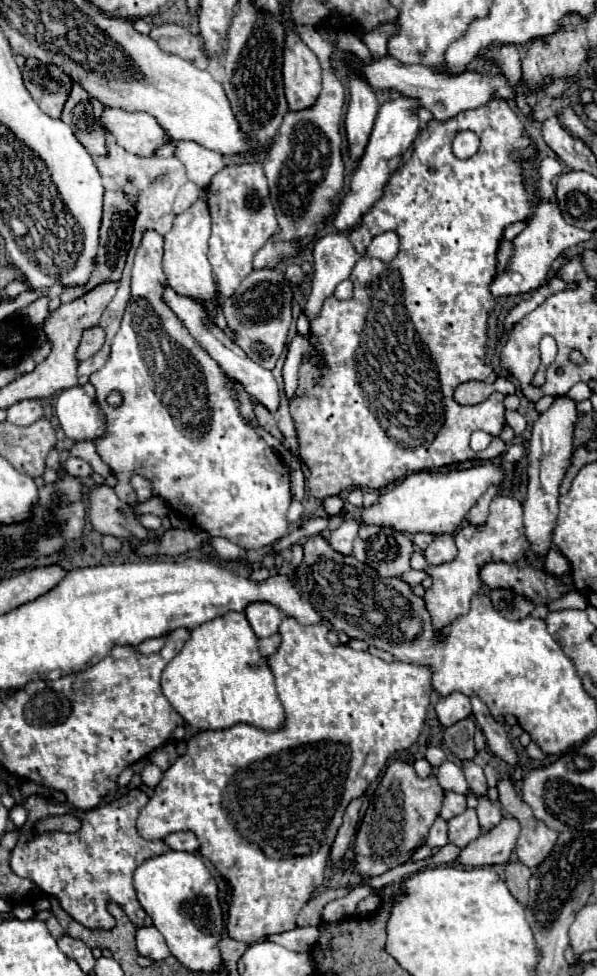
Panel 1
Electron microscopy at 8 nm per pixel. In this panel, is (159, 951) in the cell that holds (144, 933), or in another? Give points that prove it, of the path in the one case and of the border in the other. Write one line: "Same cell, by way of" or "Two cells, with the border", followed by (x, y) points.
Same cell, by way of (152, 942)

